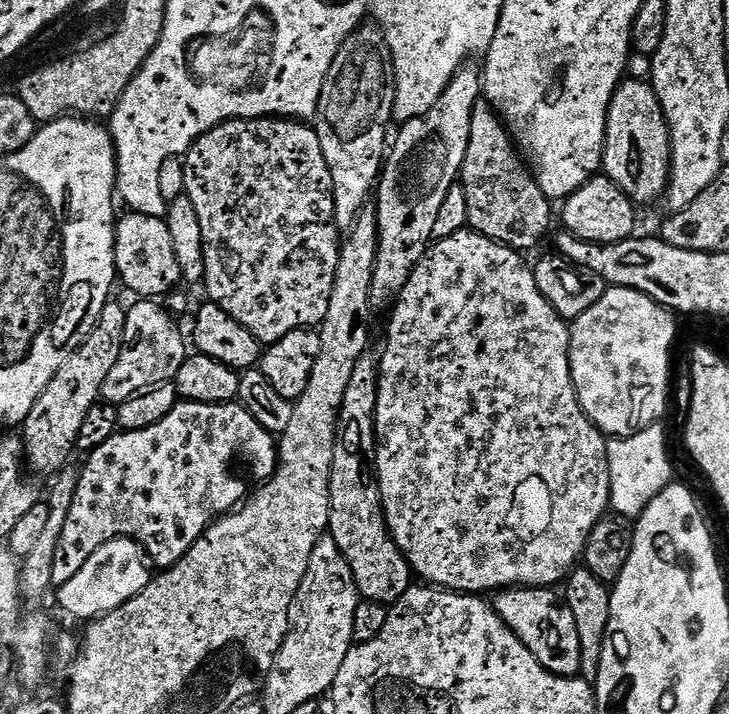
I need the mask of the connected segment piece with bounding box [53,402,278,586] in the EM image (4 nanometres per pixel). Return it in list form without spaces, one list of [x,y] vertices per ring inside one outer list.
[[[177,402],[174,410],[170,410],[170,414],[166,414],[166,418],[162,418],[162,422],[133,432],[117,431],[108,441],[102,442],[100,446],[92,450],[87,458],[89,460],[85,462],[84,469],[79,469],[78,479],[75,481],[77,492],[74,494],[73,505],[70,506],[66,524],[62,529],[61,540],[57,546],[55,562],[58,566],[53,570],[53,585],[56,586],[70,582],[70,578],[74,578],[74,574],[78,574],[78,570],[82,570],[82,566],[86,566],[86,562],[90,558],[90,554],[94,554],[94,550],[98,550],[106,542],[121,538],[139,540],[157,569],[165,570],[174,567],[198,540],[203,538],[204,532],[209,528],[210,517],[219,518],[240,508],[249,495],[248,487],[256,479],[265,482],[275,476],[278,467],[278,440],[273,433],[264,429],[240,402],[224,404]]]

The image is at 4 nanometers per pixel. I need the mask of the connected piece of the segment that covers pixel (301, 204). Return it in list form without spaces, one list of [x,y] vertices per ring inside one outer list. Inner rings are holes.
[[[295,118],[226,120],[217,128],[204,132],[194,141],[183,161],[184,192],[193,200],[204,238],[205,276],[203,281],[206,285],[208,284],[207,299],[221,307],[226,314],[230,314],[231,318],[236,319],[246,330],[252,332],[264,346],[275,346],[282,337],[299,328],[312,330],[323,323],[330,306],[331,291],[334,289],[335,271],[338,270],[341,245],[339,243],[324,244],[335,234],[336,228],[338,229],[337,221],[334,219],[336,212],[332,172],[329,170],[327,162],[324,161],[319,147],[308,148],[307,136],[310,136],[309,125]]]

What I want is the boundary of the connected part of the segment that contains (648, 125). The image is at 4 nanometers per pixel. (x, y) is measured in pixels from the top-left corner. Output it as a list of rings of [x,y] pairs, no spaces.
[[[625,79],[609,104],[603,175],[637,205],[652,204],[667,193],[672,173],[671,134],[651,83]]]

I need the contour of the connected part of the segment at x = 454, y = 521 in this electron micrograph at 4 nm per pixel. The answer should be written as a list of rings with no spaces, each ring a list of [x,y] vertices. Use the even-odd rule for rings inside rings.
[[[461,230],[450,237],[437,239],[428,255],[410,274],[391,309],[392,321],[388,324],[377,396],[378,451],[374,456],[374,476],[378,481],[388,531],[408,559],[413,573],[424,579],[421,581],[449,592],[488,594],[484,592],[513,586],[551,589],[559,580],[560,583],[567,581],[581,563],[588,539],[605,519],[612,503],[609,441],[580,405],[570,370],[569,321],[561,317],[540,293],[533,269],[523,258],[519,251],[473,230]]]

